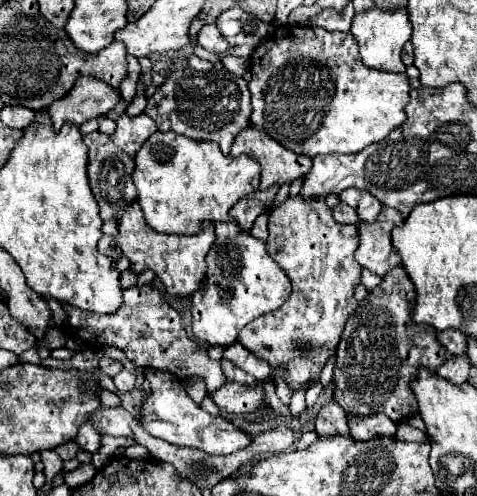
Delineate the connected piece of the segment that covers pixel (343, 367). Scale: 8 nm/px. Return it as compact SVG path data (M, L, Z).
M397 266L383 276L383 282L371 290L369 296L355 308L353 316L349 316L337 346L333 378L335 396L347 414L371 416L371 412L383 412L395 422L417 414L417 400L409 382L419 368L435 372L447 360L447 352L441 344L437 344L433 326L413 322L413 308L413 282L405 268Z

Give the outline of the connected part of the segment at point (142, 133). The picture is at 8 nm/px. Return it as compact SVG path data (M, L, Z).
M123 114L117 120L117 130L111 136L111 140L121 150L125 150L129 156L135 156L135 152L155 132L157 132L157 126L155 126L155 122L147 114L139 114L139 116L127 116L127 114Z

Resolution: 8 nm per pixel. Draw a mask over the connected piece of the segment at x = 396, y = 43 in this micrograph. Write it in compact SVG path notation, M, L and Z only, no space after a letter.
M373 6L365 12L357 12L353 16L351 34L359 44L359 52L363 62L369 68L377 68L383 72L401 72L405 74L405 64L401 62L401 48L411 38L411 22L407 8L395 8L395 10L381 10L379 6Z

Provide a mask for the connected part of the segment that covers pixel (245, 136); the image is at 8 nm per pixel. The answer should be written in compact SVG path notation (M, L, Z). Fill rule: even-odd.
M247 126L237 134L231 146L231 156L239 154L247 154L261 164L261 188L293 182L295 178L307 176L311 168L309 156L289 152L285 146L277 144L277 140L267 136L267 132L255 126Z

